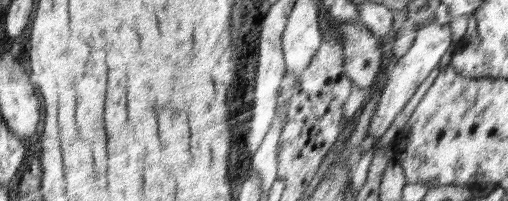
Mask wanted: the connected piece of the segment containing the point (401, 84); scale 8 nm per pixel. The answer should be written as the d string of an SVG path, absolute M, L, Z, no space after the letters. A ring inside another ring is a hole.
M432 23L417 28L414 43L401 58L394 61L394 67L387 73L386 87L382 91L382 99L380 99L376 115L371 121L368 136L381 139L388 127L392 125L392 121L396 119L396 115L412 99L412 95L418 89L418 86L428 77L430 71L440 63L440 59L444 57L446 49L453 44L449 24L438 25L437 23Z

